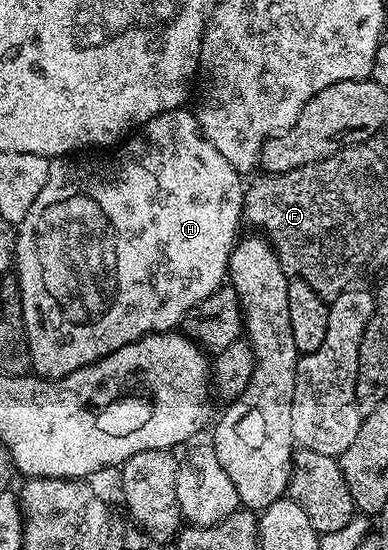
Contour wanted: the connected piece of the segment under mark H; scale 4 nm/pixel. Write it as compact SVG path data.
M188 109L167 111L150 121L146 121L143 127L131 132L127 136L127 143L128 151L122 152L120 159L80 159L84 157L53 158L48 165L48 180L46 181L46 185L42 185L42 193L38 193L38 201L34 201L34 205L30 205L30 209L28 210L32 214L32 235L36 235L36 243L40 243L40 263L44 263L44 279L48 279L48 291L52 291L52 295L56 295L56 299L60 299L60 303L64 303L64 319L68 319L68 327L64 327L64 335L68 335L68 339L56 339L56 343L60 343L60 347L52 347L52 339L48 339L48 347L36 347L36 343L44 343L44 339L28 339L28 348L30 349L30 357L32 358L32 371L39 378L67 379L70 373L74 373L78 369L82 369L86 365L90 365L110 353L114 353L114 349L122 349L122 345L130 345L134 341L138 341L143 335L151 335L158 331L170 331L179 328L183 324L189 309L194 305L198 305L198 301L210 297L210 293L214 293L219 287L225 286L226 276L228 274L228 258L230 257L232 248L236 245L238 238L238 232L236 230L242 227L242 216L244 213L245 184L243 182L240 183L240 179L242 179L241 172L236 171L234 165L230 165L230 161L226 161L226 157L222 157L222 153L218 153L218 149L214 149L214 145L210 145L210 141L206 141L206 137L200 133L200 126L198 125L195 114Z

